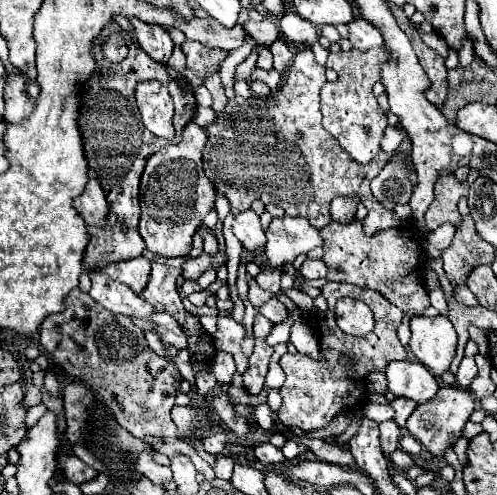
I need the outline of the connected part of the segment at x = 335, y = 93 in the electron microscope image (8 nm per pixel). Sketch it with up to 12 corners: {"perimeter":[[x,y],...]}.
{"perimeter":[[386,53],[328,55],[324,129],[358,163],[372,161],[388,125],[372,85]]}

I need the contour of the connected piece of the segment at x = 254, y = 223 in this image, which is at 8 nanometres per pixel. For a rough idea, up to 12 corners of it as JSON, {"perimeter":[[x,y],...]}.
{"perimeter":[[252,209],[234,217],[232,233],[248,261],[266,263],[256,253],[266,245],[260,217]]}

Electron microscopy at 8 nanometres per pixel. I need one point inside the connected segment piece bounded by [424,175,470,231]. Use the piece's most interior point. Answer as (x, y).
(444, 209)

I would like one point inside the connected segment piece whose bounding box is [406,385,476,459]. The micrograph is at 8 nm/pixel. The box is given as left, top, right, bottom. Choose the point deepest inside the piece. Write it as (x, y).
(438, 424)

